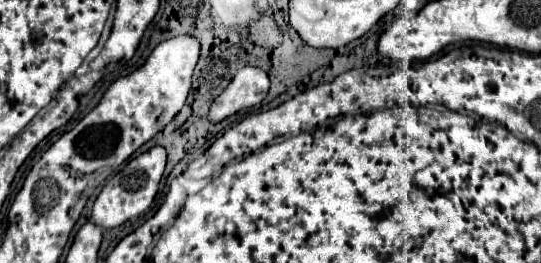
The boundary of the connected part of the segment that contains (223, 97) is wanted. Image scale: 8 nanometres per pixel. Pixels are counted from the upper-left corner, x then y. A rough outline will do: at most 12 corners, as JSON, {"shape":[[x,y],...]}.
{"shape":[[253,65],[237,71],[213,101],[213,123],[259,105],[269,75]]}

